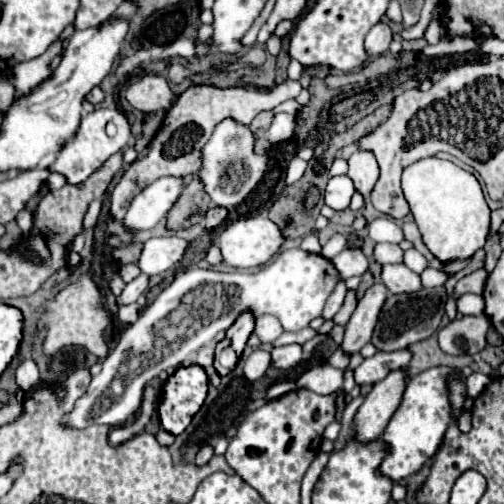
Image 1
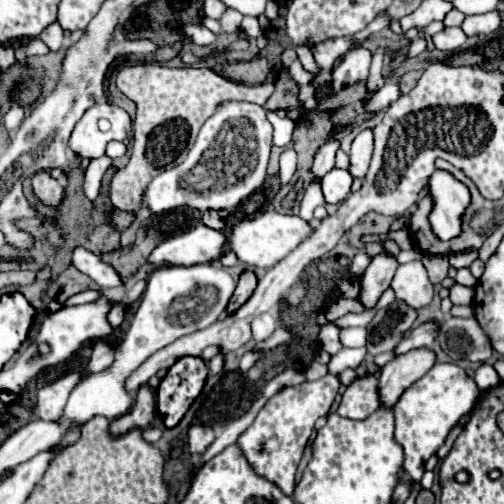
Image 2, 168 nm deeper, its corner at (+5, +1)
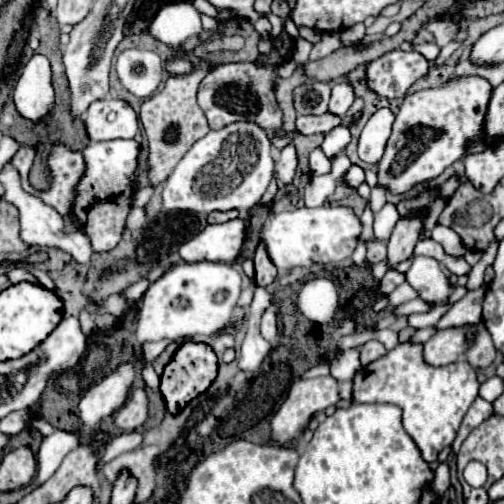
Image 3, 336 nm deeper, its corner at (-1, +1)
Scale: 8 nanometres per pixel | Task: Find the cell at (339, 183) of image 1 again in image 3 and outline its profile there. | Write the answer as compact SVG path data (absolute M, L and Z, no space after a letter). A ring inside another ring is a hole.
M352 165L352 167L344 173L342 183L344 183L346 187L350 187L350 189L356 189L360 183L364 183L364 171L362 171L358 165Z

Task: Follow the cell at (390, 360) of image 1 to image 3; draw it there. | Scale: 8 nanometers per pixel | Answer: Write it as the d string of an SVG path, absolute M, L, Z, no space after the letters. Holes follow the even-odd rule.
M484 287L476 291L468 291L460 301L456 301L448 313L434 325L438 331L450 329L450 327L468 327L478 325L482 321L482 299L484 299Z

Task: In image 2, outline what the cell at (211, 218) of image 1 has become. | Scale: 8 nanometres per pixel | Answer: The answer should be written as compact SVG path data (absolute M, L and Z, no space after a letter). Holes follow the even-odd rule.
M206 211L202 213L202 223L212 227L212 229L224 229L226 227L226 219L228 219L228 211Z

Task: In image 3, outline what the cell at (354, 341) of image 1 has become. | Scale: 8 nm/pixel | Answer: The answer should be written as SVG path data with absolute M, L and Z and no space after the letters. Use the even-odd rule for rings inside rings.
M400 219L388 239L388 269L394 269L398 263L408 261L412 257L412 249L418 243L418 235L422 229L422 219Z

